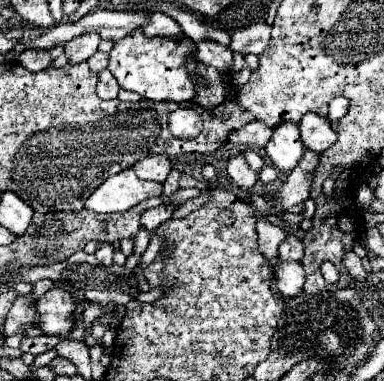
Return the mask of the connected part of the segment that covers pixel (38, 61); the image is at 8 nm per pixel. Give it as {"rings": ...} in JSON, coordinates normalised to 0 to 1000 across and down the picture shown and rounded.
{"rings":[[[68,129],[47,144],[47,165],[57,176],[68,176],[73,186],[109,186],[109,181],[125,181],[130,165],[135,165],[135,150],[125,134],[115,129]]]}

